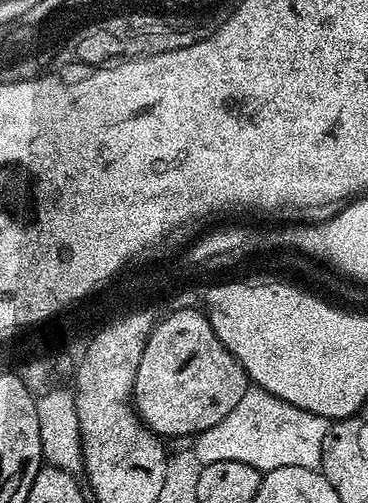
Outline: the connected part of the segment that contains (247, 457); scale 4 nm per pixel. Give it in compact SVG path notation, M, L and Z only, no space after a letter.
M250 388L240 400L240 404L236 404L236 408L232 408L232 412L228 412L228 416L220 420L220 424L212 424L212 428L208 428L193 439L194 454L199 458L202 466L216 464L220 460L236 460L240 464L252 464L252 468L263 472L289 466L317 470L322 464L322 449L330 428L331 423L324 416L316 416L312 412L296 408L272 396L267 390Z

